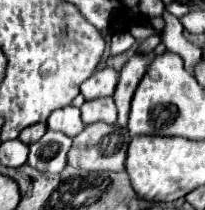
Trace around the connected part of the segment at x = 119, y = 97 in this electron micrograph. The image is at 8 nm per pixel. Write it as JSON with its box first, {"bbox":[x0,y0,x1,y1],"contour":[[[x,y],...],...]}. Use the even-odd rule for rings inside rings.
{"bbox":[114,53,154,127],"contour":[[[136,53],[120,71],[120,81],[114,91],[114,103],[118,107],[118,127],[126,127],[128,123],[128,113],[130,113],[130,101],[132,95],[142,79],[142,75],[148,69],[148,63],[152,63],[154,55],[144,55]]]}

